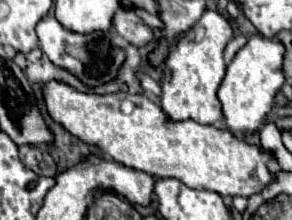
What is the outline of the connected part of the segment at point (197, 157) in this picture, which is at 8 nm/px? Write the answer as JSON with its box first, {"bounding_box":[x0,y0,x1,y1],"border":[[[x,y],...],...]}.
{"bounding_box":[44,81,276,197],"border":[[[50,81],[44,85],[44,99],[48,105],[50,117],[56,123],[60,123],[66,131],[70,131],[74,137],[100,147],[114,161],[126,167],[150,173],[156,179],[174,177],[192,189],[208,189],[208,191],[216,191],[220,195],[230,195],[230,197],[256,195],[276,179],[274,173],[270,171],[272,155],[262,147],[250,145],[234,137],[228,129],[216,129],[214,125],[200,125],[196,121],[178,121],[178,123],[168,121],[164,111],[156,103],[148,101],[144,95],[130,95],[130,93],[86,95],[64,83]]]}

